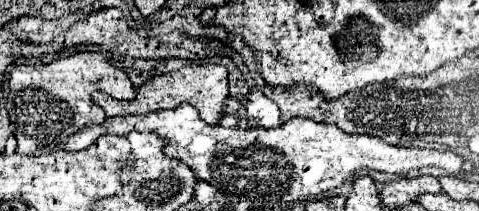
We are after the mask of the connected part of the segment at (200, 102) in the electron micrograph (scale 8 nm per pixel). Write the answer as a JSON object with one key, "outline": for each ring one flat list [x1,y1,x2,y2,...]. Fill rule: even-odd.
{"outline":[[191,64,191,66,183,66,181,70,173,70,173,72,167,72,167,74,161,74,161,76,153,76,149,82,145,82,137,90,137,96,131,102,115,100,115,98,107,96,105,92,93,94,95,104,101,106,107,116,147,114,147,112,177,108,181,102,189,102,191,106,197,108,201,120,205,120,207,124,219,124,219,118,223,116,227,98,229,98,227,70,223,66,217,66,217,64]]}

